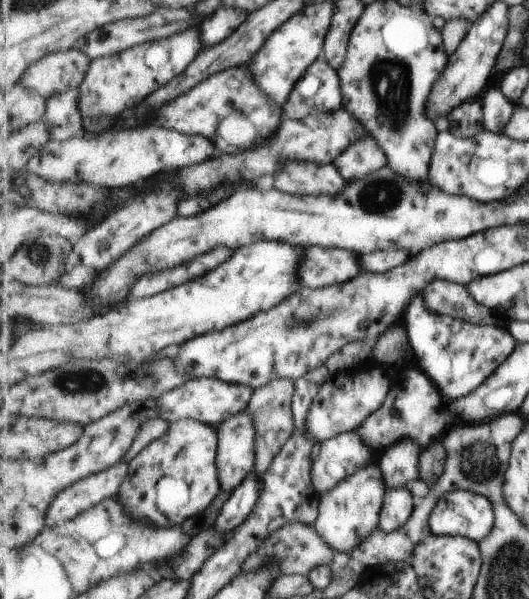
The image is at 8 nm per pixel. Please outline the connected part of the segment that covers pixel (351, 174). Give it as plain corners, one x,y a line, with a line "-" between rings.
365,134
363,138
357,138
334,164
350,183
384,169
388,159
377,140
371,134

